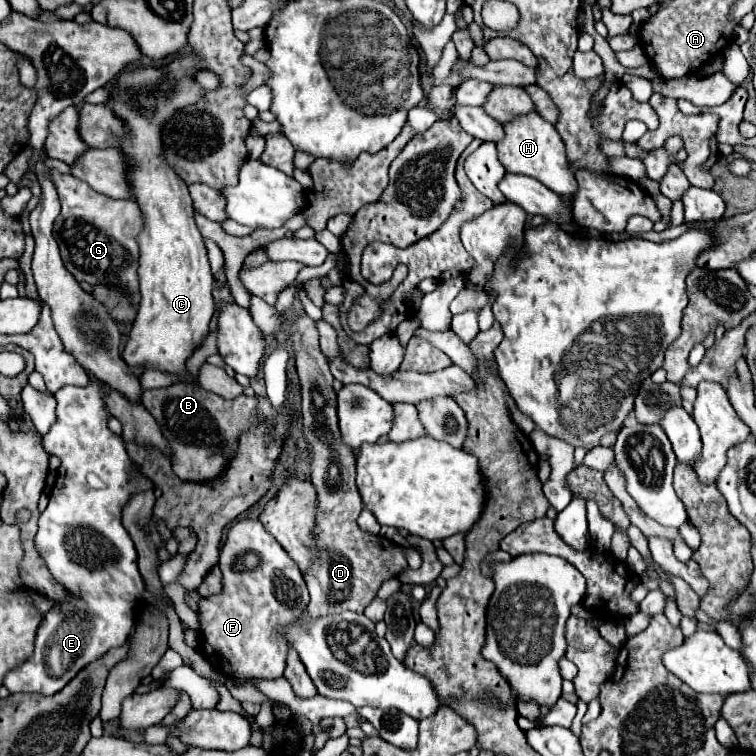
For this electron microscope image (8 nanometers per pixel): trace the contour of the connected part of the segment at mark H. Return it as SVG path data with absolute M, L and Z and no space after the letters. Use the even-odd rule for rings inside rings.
M531 112L503 124L503 130L505 130L505 136L503 140L497 142L497 150L499 150L499 160L507 168L507 172L531 176L557 194L567 194L567 196L575 194L577 182L569 170L563 140L559 138L553 124L543 120L537 112Z

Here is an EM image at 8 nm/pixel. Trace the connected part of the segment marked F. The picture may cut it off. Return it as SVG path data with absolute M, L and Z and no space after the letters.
M239 520L221 548L223 594L199 600L201 652L213 664L227 664L235 674L261 680L281 678L287 666L287 646L273 636L277 624L287 624L307 608L309 594L297 564L259 520Z

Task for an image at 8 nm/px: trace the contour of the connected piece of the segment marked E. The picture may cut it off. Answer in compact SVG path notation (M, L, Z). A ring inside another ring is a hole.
M91 382L91 384L85 386L85 388L63 386L63 388L57 390L53 396L55 396L55 400L57 400L57 422L55 422L55 424L51 426L51 430L43 436L43 448L47 450L47 454L59 456L59 458L61 458L61 466L59 466L59 470L57 470L55 488L53 488L53 492L51 492L51 496L49 496L49 506L47 506L47 510L45 510L45 512L41 514L41 518L39 518L39 532L37 532L35 542L37 542L37 548L39 548L39 552L43 554L43 558L45 558L47 568L51 570L51 574L53 574L67 590L71 590L73 594L77 594L77 598L75 598L73 602L61 602L57 608L51 608L51 610L43 616L43 622L41 622L41 626L39 626L39 630L37 630L35 652L33 652L33 656L27 658L27 660L25 660L21 666L17 666L15 670L9 670L7 676L3 678L3 686L5 686L11 694L17 694L17 692L23 692L23 694L43 694L43 696L55 694L55 692L59 692L69 680L73 680L75 674L77 674L83 666L87 666L89 662L93 662L93 660L97 660L99 656L103 656L109 648L121 646L121 644L129 638L129 634L133 632L133 626L135 626L135 610L133 610L133 608L137 606L137 602L141 600L141 594L143 594L143 590L145 590L143 578L141 578L141 574L139 574L139 570L137 570L137 552L135 552L135 546L133 546L133 540L131 540L129 532L127 532L125 526L123 526L123 518L121 518L121 516L123 516L123 508L127 506L127 502L129 502L129 498L131 498L131 490L151 490L151 488L153 488L153 482L151 482L147 476L143 476L143 474L137 472L137 466L135 466L135 462L129 458L123 440L121 440L119 436L115 436L115 434L107 428L107 418L109 418L109 414L105 412L103 388L99 386L99 382ZM91 474L95 474L101 482L105 482L105 486L103 486L103 488L93 488L93 486L89 484L89 476L91 476Z

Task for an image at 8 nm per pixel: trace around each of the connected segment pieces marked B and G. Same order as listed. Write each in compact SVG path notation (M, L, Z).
M171 384L167 388L145 392L143 404L151 416L157 420L163 436L171 448L173 472L189 482L201 482L207 478L217 478L229 458L237 450L237 438L255 422L255 398L237 396L235 400L225 400L213 392L203 390L199 384Z
M55 168L51 170L51 182L55 184L55 188L57 188L57 192L59 192L59 200L61 200L61 214L59 214L57 220L55 220L55 240L57 240L57 244L59 244L59 250L61 250L61 258L63 258L65 268L67 268L79 282L87 282L87 284L91 284L91 286L101 284L101 282L109 282L111 278L115 278L115 280L119 280L125 288L131 286L131 288L133 288L133 290L131 290L131 300L133 300L133 302L139 302L139 282L137 282L139 246L137 246L137 234L139 234L141 228L143 228L143 218L141 218L141 212L139 212L137 202L135 202L135 200L115 200L115 198L109 198L109 196L103 196L103 194L95 192L91 186L87 186L83 180L77 180L77 178L71 176L71 174L63 174L63 172L55 170Z

